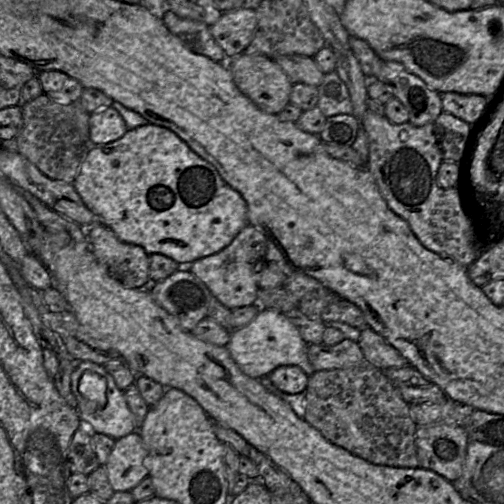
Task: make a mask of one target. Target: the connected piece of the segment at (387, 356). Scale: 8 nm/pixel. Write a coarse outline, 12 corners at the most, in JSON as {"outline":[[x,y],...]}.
{"outline":[[372,328],[360,332],[358,345],[380,370],[408,361]]}

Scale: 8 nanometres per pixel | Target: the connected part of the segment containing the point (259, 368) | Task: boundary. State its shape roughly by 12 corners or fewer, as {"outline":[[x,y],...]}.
{"outline":[[260,309],[230,331],[227,348],[246,375],[281,365],[315,371],[296,326]]}

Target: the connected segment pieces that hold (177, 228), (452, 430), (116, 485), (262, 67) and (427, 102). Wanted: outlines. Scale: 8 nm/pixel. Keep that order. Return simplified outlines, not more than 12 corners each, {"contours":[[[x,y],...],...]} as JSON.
{"contours":[[[168,128],[92,145],[74,188],[126,243],[219,252],[247,205]],[[417,426],[419,467],[453,483],[469,438],[463,426]],[[138,431],[115,441],[105,467],[114,492],[149,476]],[[261,54],[225,55],[239,90],[278,114],[293,83]],[[382,62],[374,79],[389,87],[416,127],[435,123],[441,94],[403,64]]]}

